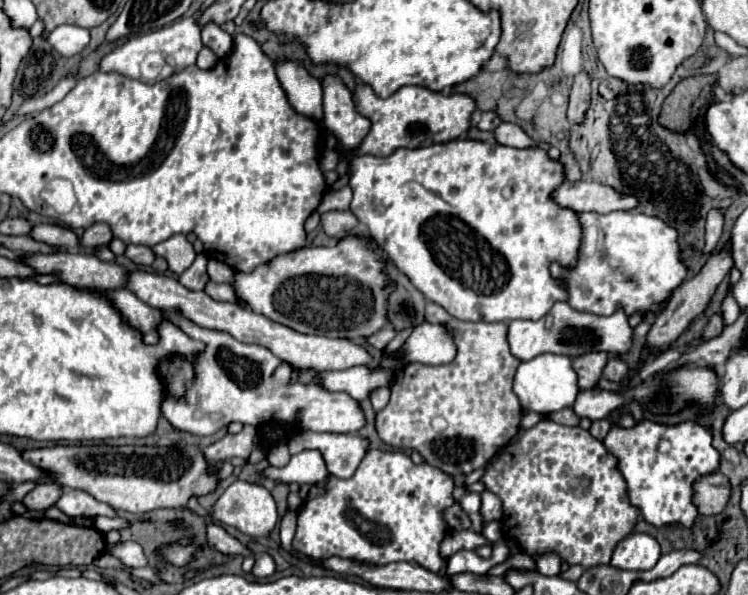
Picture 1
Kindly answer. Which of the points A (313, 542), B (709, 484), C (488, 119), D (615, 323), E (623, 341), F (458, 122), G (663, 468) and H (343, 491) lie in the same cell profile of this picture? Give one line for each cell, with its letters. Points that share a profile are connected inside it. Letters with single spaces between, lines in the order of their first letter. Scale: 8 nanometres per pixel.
A H
B
C
D E
F
G

